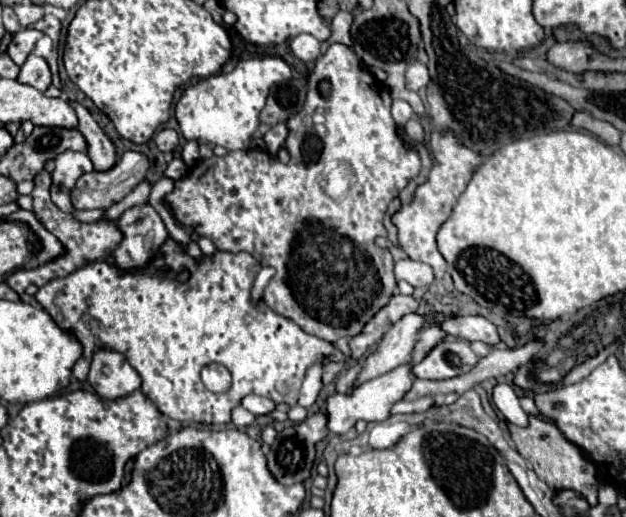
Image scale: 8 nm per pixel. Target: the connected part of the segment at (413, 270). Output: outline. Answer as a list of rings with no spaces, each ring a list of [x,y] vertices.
[[[401,259],[395,263],[395,277],[405,279],[413,287],[427,287],[433,283],[433,269],[421,261]]]

